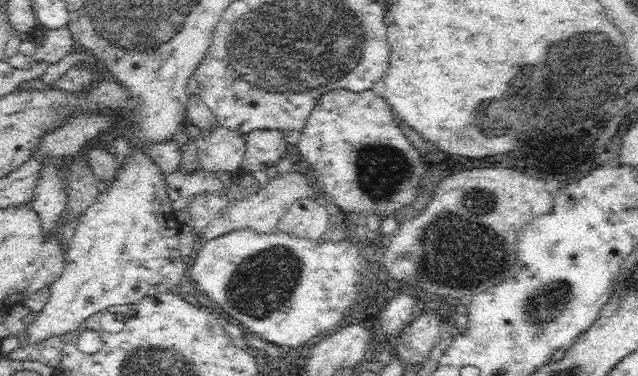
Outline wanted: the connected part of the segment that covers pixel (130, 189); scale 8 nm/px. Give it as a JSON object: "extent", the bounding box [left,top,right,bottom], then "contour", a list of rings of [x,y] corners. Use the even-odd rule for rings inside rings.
{"extent":[21,151,189,345],"contour":[[[134,151],[119,172],[119,177],[112,181],[113,186],[101,192],[101,196],[85,211],[82,225],[76,228],[74,239],[66,251],[64,271],[48,288],[47,303],[36,313],[34,321],[24,327],[21,333],[23,343],[32,345],[54,336],[60,338],[75,329],[90,330],[84,329],[84,320],[92,313],[100,313],[99,323],[108,310],[114,310],[120,304],[138,305],[148,297],[175,291],[181,283],[182,274],[189,270],[179,253],[181,224],[175,219],[175,211],[158,167],[144,154]]]}

